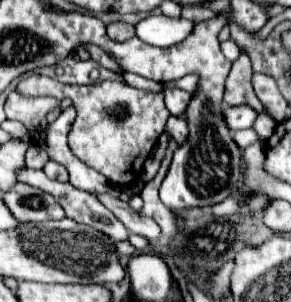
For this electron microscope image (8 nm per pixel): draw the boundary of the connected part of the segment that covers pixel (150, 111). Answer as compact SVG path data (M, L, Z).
M31 76L19 82L17 92L27 98L51 96L55 100L69 98L77 110L77 118L69 132L67 144L71 152L89 168L103 174L115 186L131 186L139 180L145 160L149 158L167 118L171 116L163 104L163 94L131 88L119 80L93 82L87 86L69 86L47 76Z

